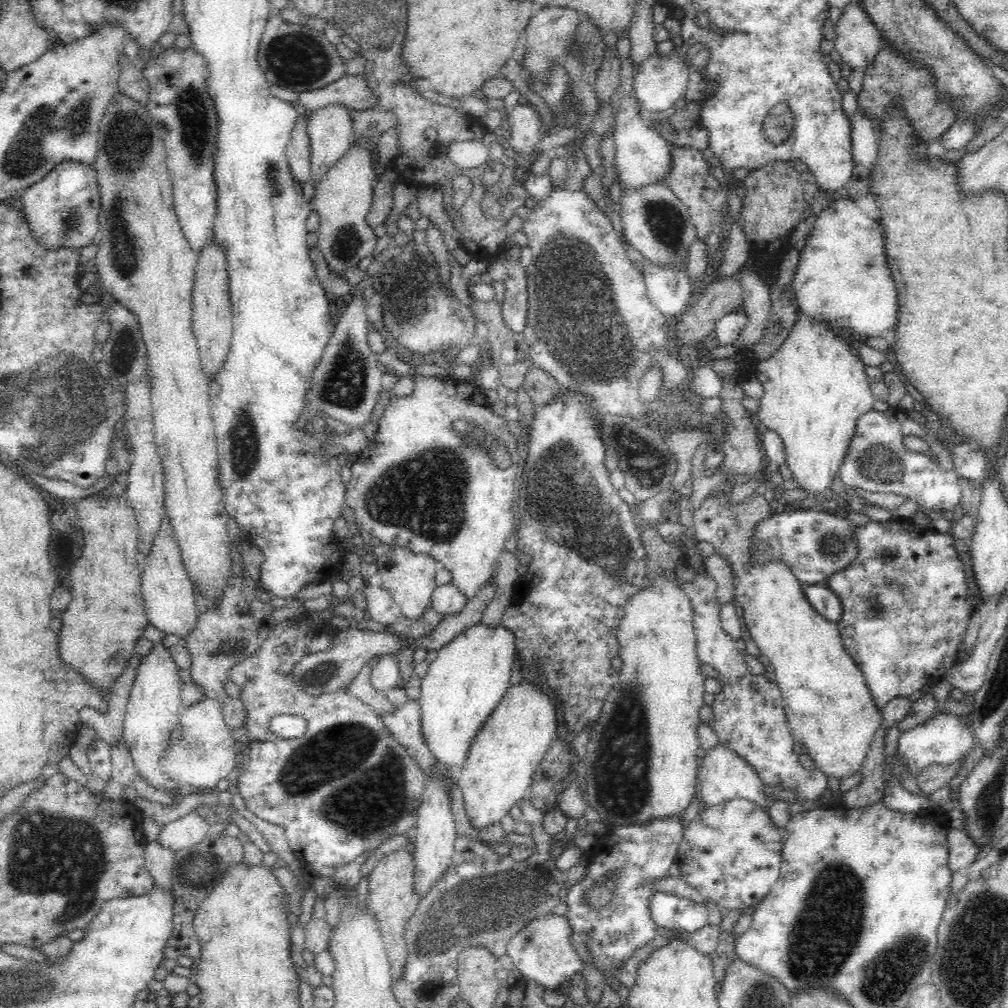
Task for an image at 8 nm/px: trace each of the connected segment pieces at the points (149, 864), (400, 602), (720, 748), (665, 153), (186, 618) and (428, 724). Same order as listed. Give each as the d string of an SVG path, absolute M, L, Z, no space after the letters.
M156 841L145 845L145 865L152 877L153 887L160 887L164 891L172 891L174 856L172 850L160 846Z
M392 545L392 549L381 554L375 564L378 568L377 579L392 596L401 610L401 616L412 621L418 620L430 607L432 594L437 588L434 582L437 573L436 561L426 554Z
M720 744L707 752L702 752L702 755L697 774L697 790L700 792L698 797L701 798L701 808L710 808L729 800L744 799L764 811L767 810L771 799L764 788L764 783L742 757L736 755L730 747Z
M634 93L621 98L614 126L614 168L617 182L624 191L638 192L651 184L662 184L672 168L671 146L658 131L650 128L639 116L640 103Z
M166 517L162 520L162 528L145 562L146 570L140 585L149 624L162 630L165 635L176 634L185 640L197 623L195 590L192 589L192 583L182 565L180 547L175 542L174 530Z
M475 624L437 650L436 659L421 679L418 700L420 729L435 761L460 770L476 734L510 686L515 657L514 635L502 624L497 627Z

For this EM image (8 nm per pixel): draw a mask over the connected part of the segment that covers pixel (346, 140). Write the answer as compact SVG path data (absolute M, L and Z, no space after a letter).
M336 103L333 105L314 110L306 127L311 158L309 180L314 190L328 169L352 146L350 109Z

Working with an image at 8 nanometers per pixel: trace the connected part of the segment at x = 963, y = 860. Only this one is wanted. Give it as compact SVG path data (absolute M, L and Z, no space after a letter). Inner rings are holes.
M948 827L948 834L946 834L946 847L948 847L948 858L946 858L946 865L952 874L954 872L965 872L965 869L972 864L978 856L980 850L986 852L989 850L986 847L974 845L970 841L970 837L966 834L959 833L955 828Z

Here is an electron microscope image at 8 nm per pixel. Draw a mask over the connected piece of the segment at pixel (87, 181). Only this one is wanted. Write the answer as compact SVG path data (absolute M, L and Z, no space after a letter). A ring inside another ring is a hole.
M64 161L42 180L21 192L22 213L30 229L30 237L42 249L76 249L83 251L96 240L100 214L100 191L96 171L90 165Z

